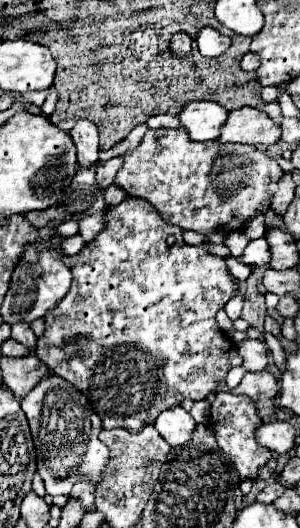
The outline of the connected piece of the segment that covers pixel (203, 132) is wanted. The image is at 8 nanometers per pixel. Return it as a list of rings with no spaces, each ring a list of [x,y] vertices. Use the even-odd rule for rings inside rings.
[[[190,102],[178,114],[182,126],[188,130],[190,138],[196,142],[216,140],[220,136],[220,128],[226,122],[228,110],[216,102]]]

